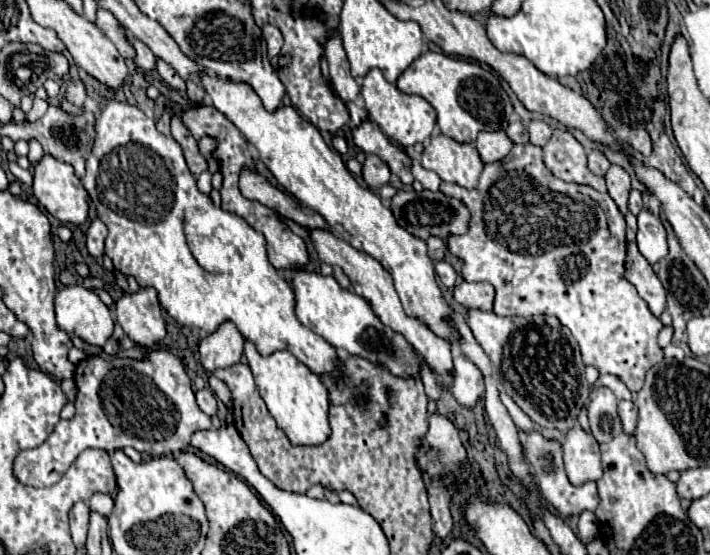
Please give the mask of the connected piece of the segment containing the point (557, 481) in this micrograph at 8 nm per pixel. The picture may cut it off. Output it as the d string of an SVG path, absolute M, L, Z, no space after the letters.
M520 432L520 442L524 446L528 464L532 466L534 480L540 486L540 494L554 512L558 512L560 516L578 516L584 510L590 510L590 512L596 510L598 500L600 500L598 492L596 492L596 482L586 482L584 486L572 486L568 482L566 472L564 472L564 462L562 462L562 442L546 440L538 432L534 432L534 434Z

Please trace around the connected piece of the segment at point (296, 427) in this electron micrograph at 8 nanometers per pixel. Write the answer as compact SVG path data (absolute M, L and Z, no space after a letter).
M246 340L244 344L244 356L248 360L248 366L256 378L258 392L262 400L266 402L268 412L276 420L278 428L284 430L290 444L304 444L304 446L316 446L324 444L330 436L330 424L328 424L328 390L320 376L310 372L304 364L296 360L290 352L274 352L270 356L260 356L256 346Z

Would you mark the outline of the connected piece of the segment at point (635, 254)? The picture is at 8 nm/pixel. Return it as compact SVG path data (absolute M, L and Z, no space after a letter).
M628 244L628 272L632 272L632 284L636 286L640 298L646 300L650 312L660 318L660 314L666 308L666 292L664 286L660 284L658 276L654 274L652 266L648 264L648 260L644 260L644 256L638 252L636 244Z

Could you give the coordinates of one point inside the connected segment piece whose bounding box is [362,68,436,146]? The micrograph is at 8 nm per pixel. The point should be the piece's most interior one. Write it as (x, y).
(405, 119)

